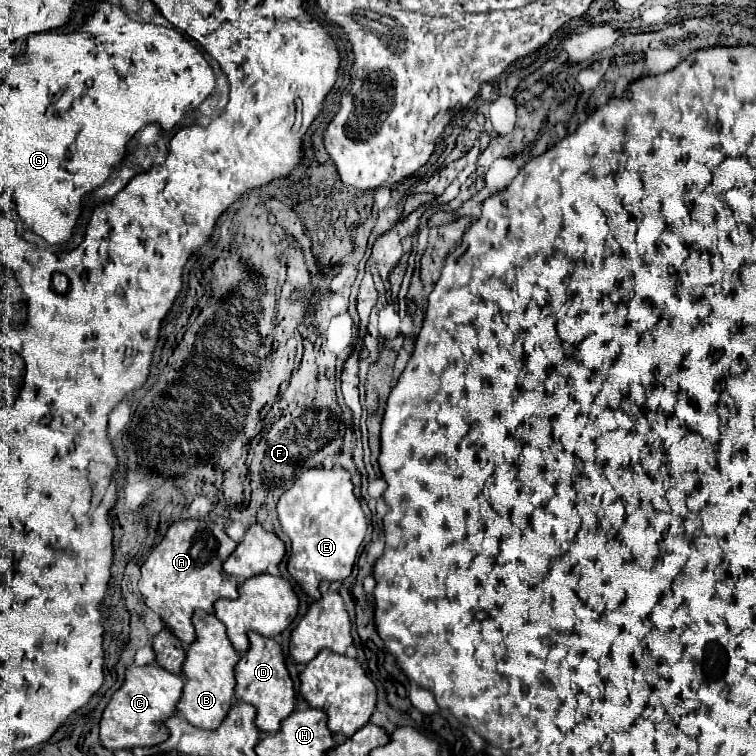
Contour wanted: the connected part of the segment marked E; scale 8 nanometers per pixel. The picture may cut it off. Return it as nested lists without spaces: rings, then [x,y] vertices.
[[[315,467],[307,469],[277,503],[281,527],[291,539],[291,557],[287,569],[301,589],[315,599],[319,597],[319,583],[323,579],[341,581],[351,575],[359,545],[365,539],[367,519],[353,489],[355,485],[351,475],[343,467]]]

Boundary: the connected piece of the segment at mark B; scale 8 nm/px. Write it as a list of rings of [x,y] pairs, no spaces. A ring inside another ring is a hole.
[[[195,611],[193,625],[197,633],[197,641],[189,647],[187,659],[183,663],[185,687],[183,695],[177,703],[179,715],[183,715],[191,725],[213,731],[223,723],[227,711],[233,707],[235,697],[235,665],[239,661],[239,653],[233,649],[229,637],[225,635],[225,625],[213,615],[205,611]]]

